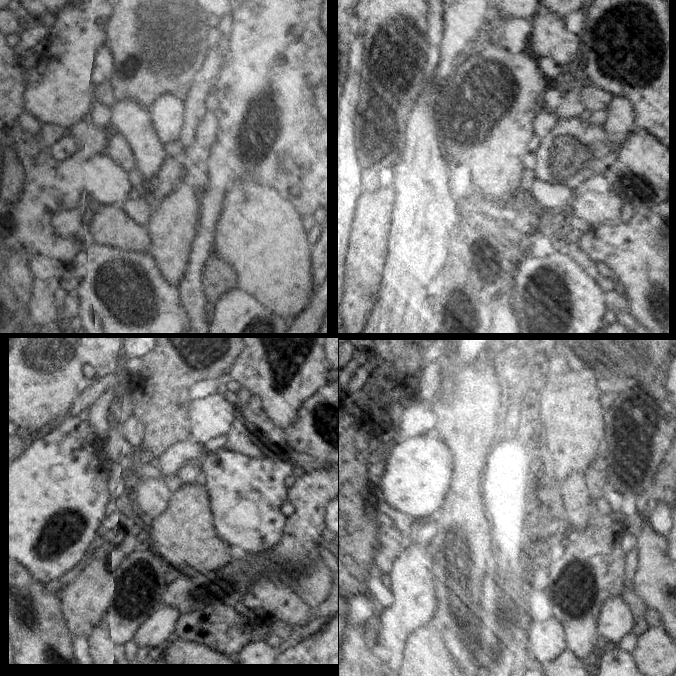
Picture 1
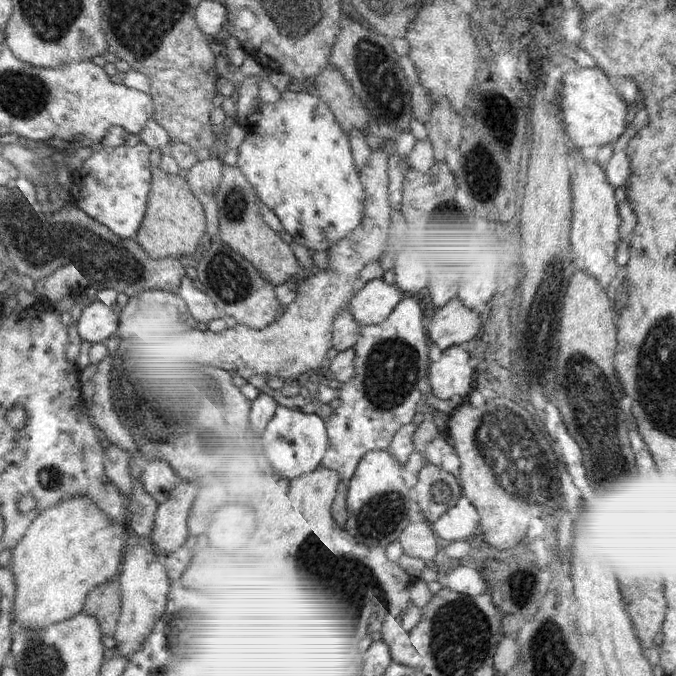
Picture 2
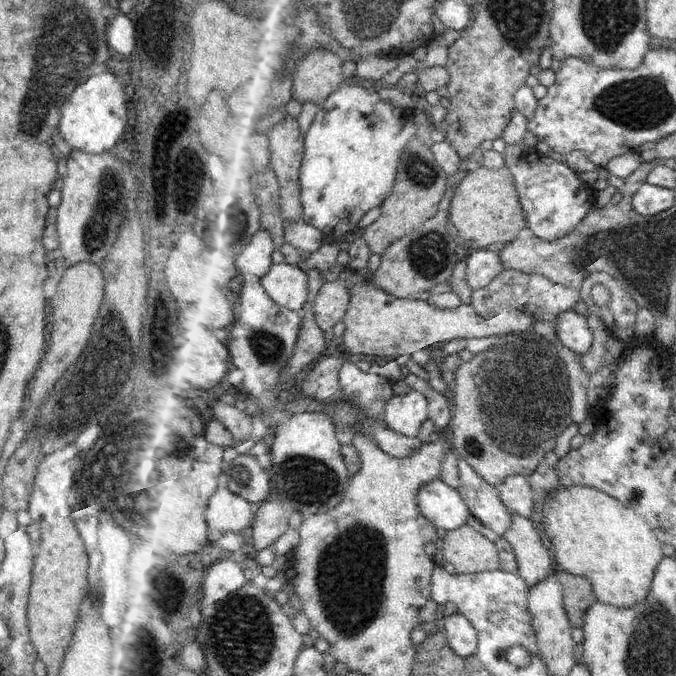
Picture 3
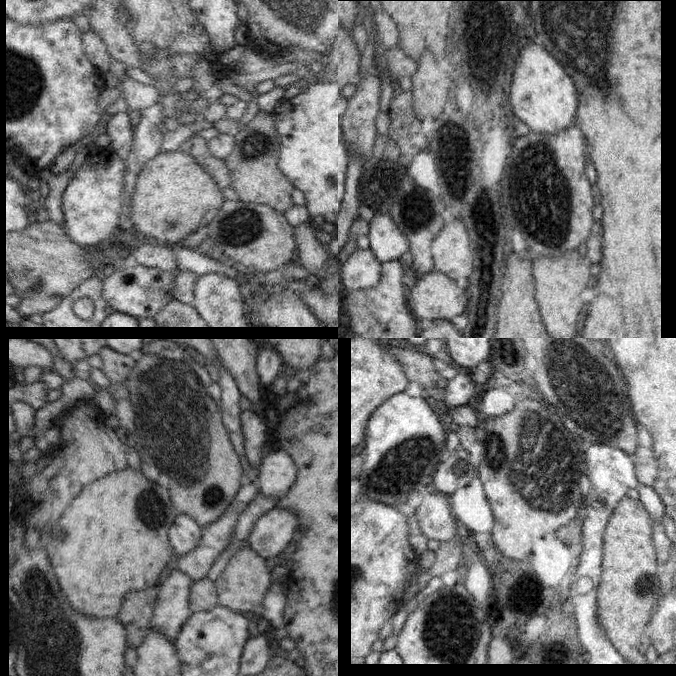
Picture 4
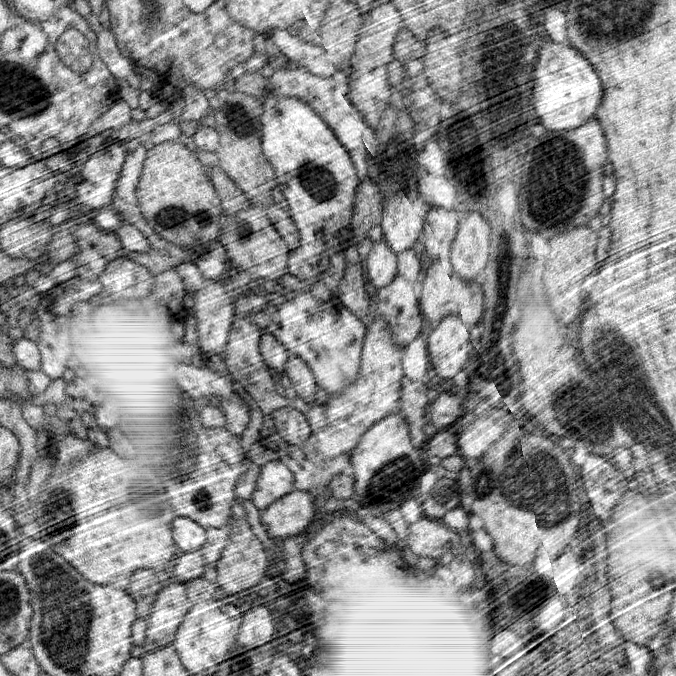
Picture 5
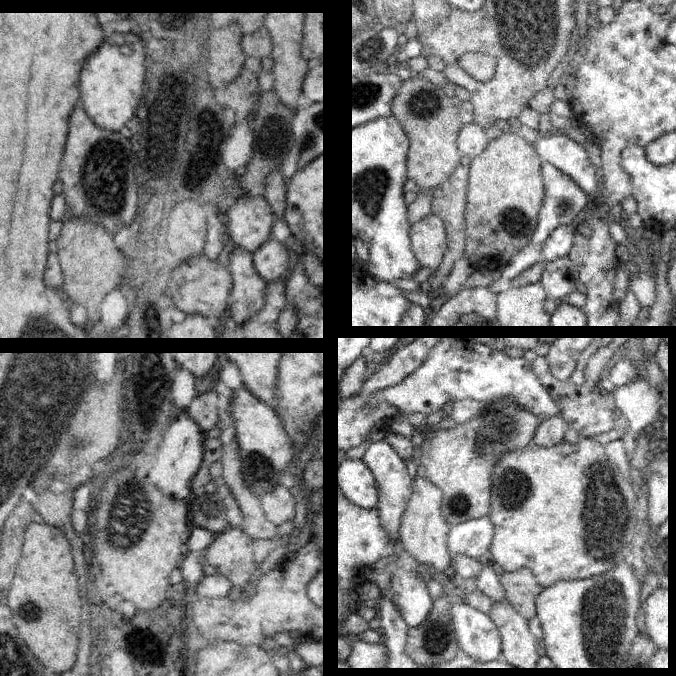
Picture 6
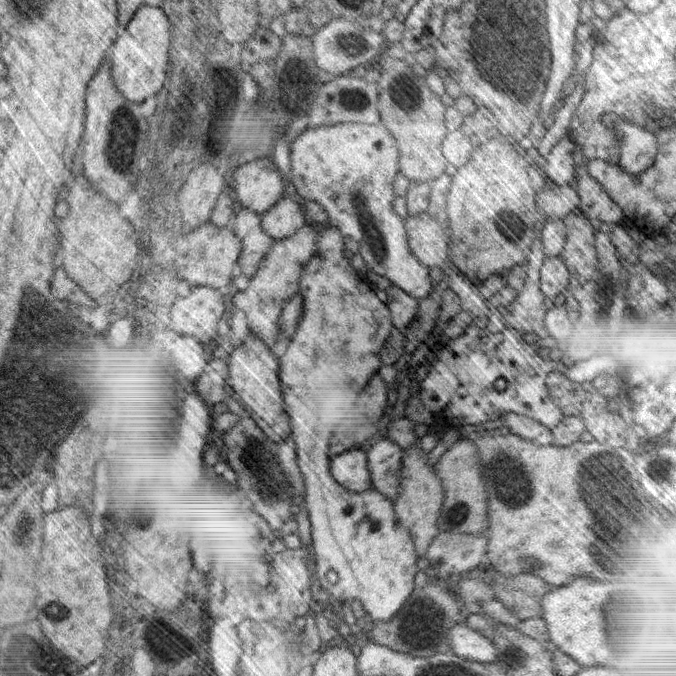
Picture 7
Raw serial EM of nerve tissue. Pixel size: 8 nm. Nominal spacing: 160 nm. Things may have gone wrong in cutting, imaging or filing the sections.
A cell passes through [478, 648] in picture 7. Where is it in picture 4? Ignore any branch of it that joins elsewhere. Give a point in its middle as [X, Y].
[209, 647]

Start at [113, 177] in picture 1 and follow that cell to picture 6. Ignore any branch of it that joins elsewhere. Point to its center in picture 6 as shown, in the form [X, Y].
[355, 480]

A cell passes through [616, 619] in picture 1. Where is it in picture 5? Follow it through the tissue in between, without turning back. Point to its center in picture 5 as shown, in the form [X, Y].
[401, 222]

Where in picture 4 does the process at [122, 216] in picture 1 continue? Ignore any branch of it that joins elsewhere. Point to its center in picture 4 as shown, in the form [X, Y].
[244, 582]

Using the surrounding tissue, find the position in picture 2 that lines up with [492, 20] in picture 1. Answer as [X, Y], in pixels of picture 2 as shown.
[498, 364]

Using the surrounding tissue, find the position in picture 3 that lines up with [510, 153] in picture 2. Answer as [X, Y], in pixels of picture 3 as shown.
[157, 167]

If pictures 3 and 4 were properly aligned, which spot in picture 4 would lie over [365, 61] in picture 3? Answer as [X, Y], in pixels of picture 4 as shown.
[309, 63]

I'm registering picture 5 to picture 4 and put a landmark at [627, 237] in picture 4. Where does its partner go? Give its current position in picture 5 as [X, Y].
[639, 226]

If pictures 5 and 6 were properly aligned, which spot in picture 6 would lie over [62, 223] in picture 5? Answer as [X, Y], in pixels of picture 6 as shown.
[620, 230]

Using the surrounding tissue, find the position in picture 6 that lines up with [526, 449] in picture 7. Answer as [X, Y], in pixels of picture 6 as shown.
[515, 445]

